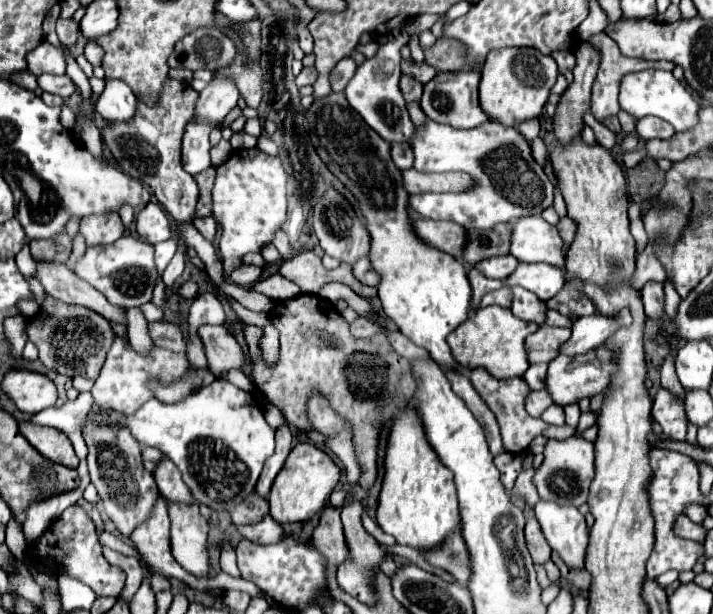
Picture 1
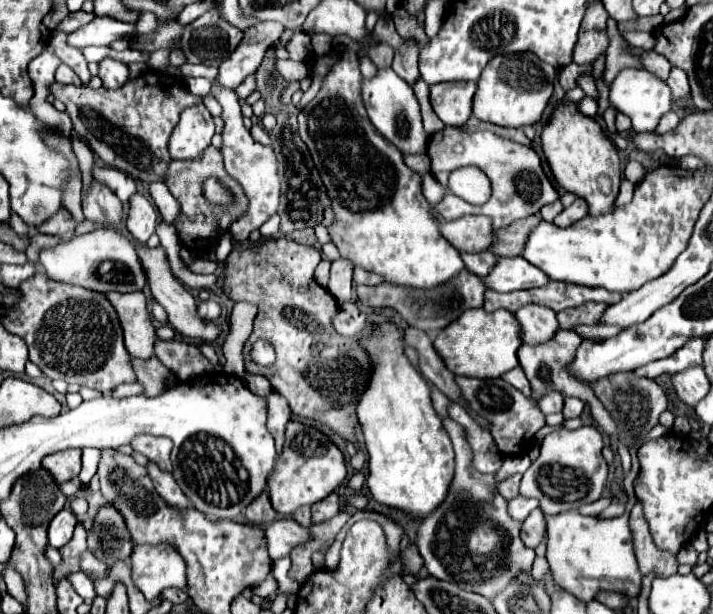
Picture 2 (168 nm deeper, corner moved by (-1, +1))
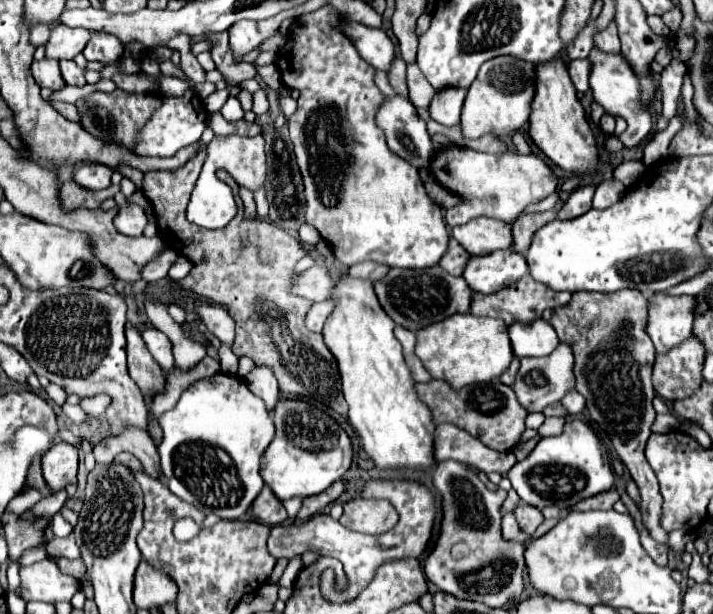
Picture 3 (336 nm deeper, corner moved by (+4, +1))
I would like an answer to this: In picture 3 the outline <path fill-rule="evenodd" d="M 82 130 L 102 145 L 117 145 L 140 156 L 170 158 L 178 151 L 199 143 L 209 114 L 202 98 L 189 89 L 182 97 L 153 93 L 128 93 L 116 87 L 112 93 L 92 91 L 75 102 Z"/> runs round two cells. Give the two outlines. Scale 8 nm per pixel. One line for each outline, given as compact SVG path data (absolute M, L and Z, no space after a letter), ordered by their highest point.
M116 87L112 93L92 91L92 93L75 102L82 130L95 138L102 145L117 145L120 149L133 152L139 141L139 134L150 122L154 112L160 108L164 95L159 91L153 93L128 93Z
M193 89L185 91L182 97L165 97L163 104L154 112L150 122L139 134L139 141L133 153L140 156L173 157L181 149L199 143L208 119L205 104Z

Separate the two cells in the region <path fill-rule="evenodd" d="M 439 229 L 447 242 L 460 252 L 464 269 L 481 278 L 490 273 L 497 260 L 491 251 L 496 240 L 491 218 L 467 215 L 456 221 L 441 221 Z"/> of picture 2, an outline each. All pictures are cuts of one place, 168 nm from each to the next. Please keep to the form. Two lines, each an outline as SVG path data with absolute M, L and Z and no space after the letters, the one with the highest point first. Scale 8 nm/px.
M467 215L456 221L441 221L439 229L448 243L464 253L491 250L496 240L491 218L483 215Z
M485 250L479 253L460 252L460 257L464 263L464 269L481 278L490 273L497 260L497 256L491 250Z

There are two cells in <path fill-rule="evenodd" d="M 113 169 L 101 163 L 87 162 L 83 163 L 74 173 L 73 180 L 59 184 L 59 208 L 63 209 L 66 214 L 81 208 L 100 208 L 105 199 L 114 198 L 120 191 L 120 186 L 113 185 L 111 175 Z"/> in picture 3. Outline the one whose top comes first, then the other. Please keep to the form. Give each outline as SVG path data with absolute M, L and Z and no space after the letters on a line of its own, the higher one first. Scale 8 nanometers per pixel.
M83 163L74 173L73 181L77 186L87 191L105 190L113 183L110 182L113 169L101 163Z
M73 180L59 184L59 208L66 214L81 208L100 208L105 199L114 198L120 186L110 185L105 190L87 191L77 186Z

